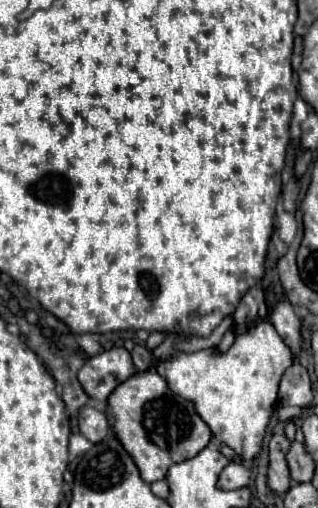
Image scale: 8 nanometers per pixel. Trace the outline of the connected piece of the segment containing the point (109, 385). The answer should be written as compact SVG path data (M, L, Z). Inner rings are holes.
M112 348L88 358L78 372L78 380L90 398L106 404L114 388L136 372L130 352L126 348Z

